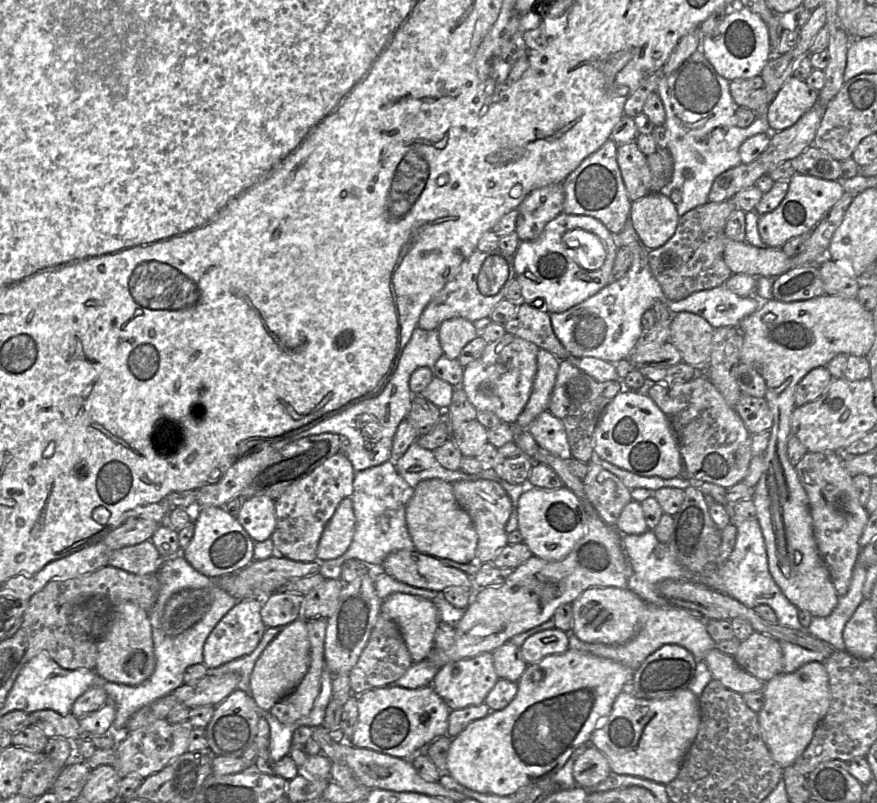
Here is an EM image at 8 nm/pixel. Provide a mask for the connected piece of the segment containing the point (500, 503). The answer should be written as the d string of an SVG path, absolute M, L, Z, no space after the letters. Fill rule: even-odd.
M486 479L457 481L452 486L457 503L470 516L478 536L476 561L479 564L491 563L497 553L508 544L505 526L511 515L512 503L507 492L497 482Z

